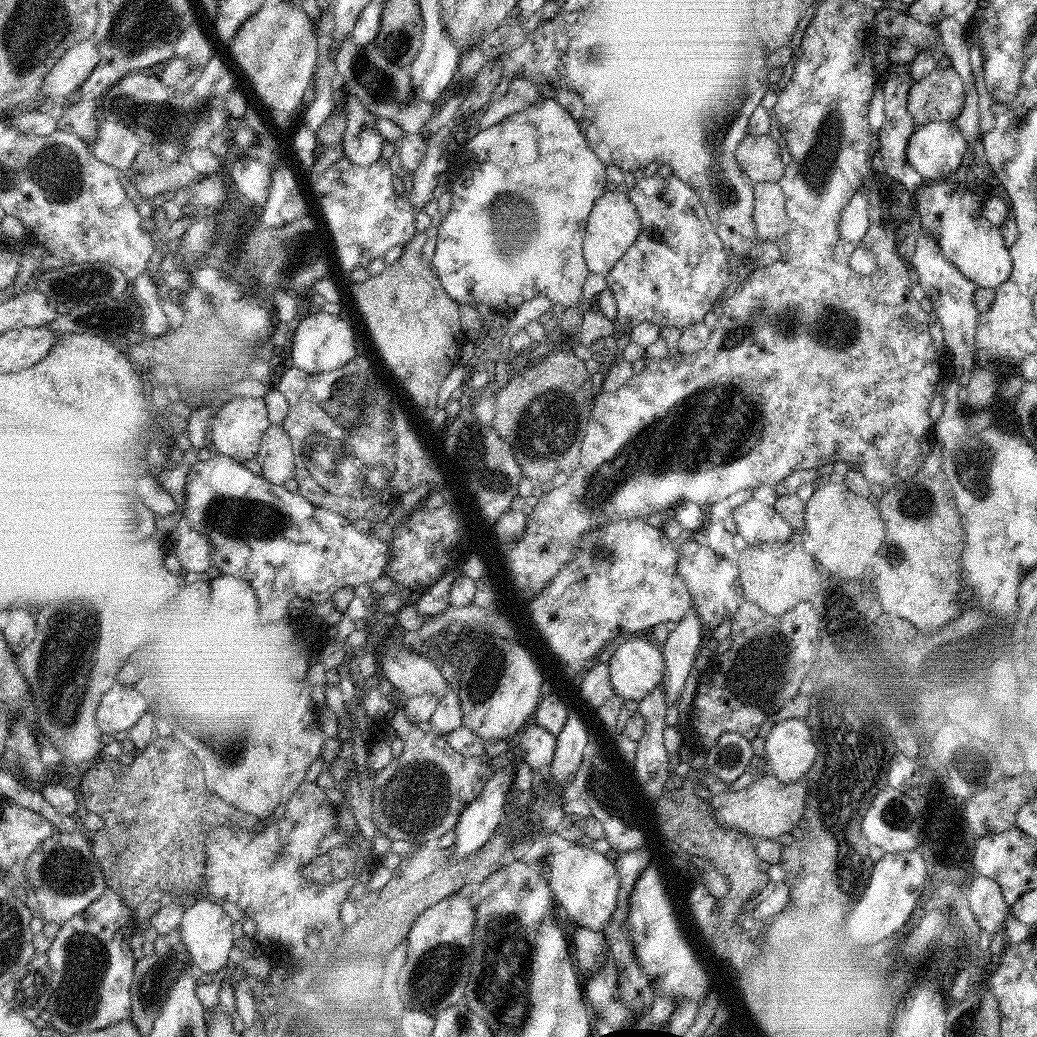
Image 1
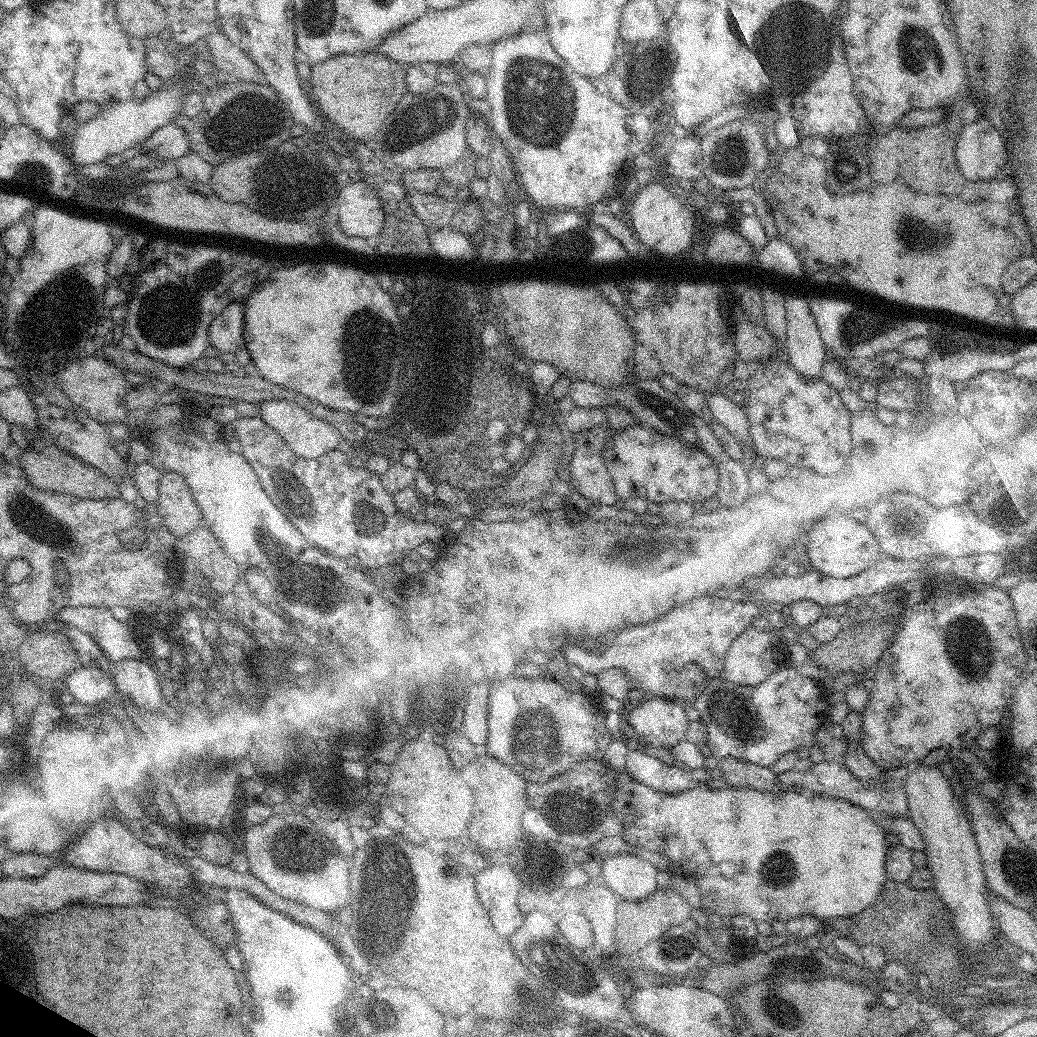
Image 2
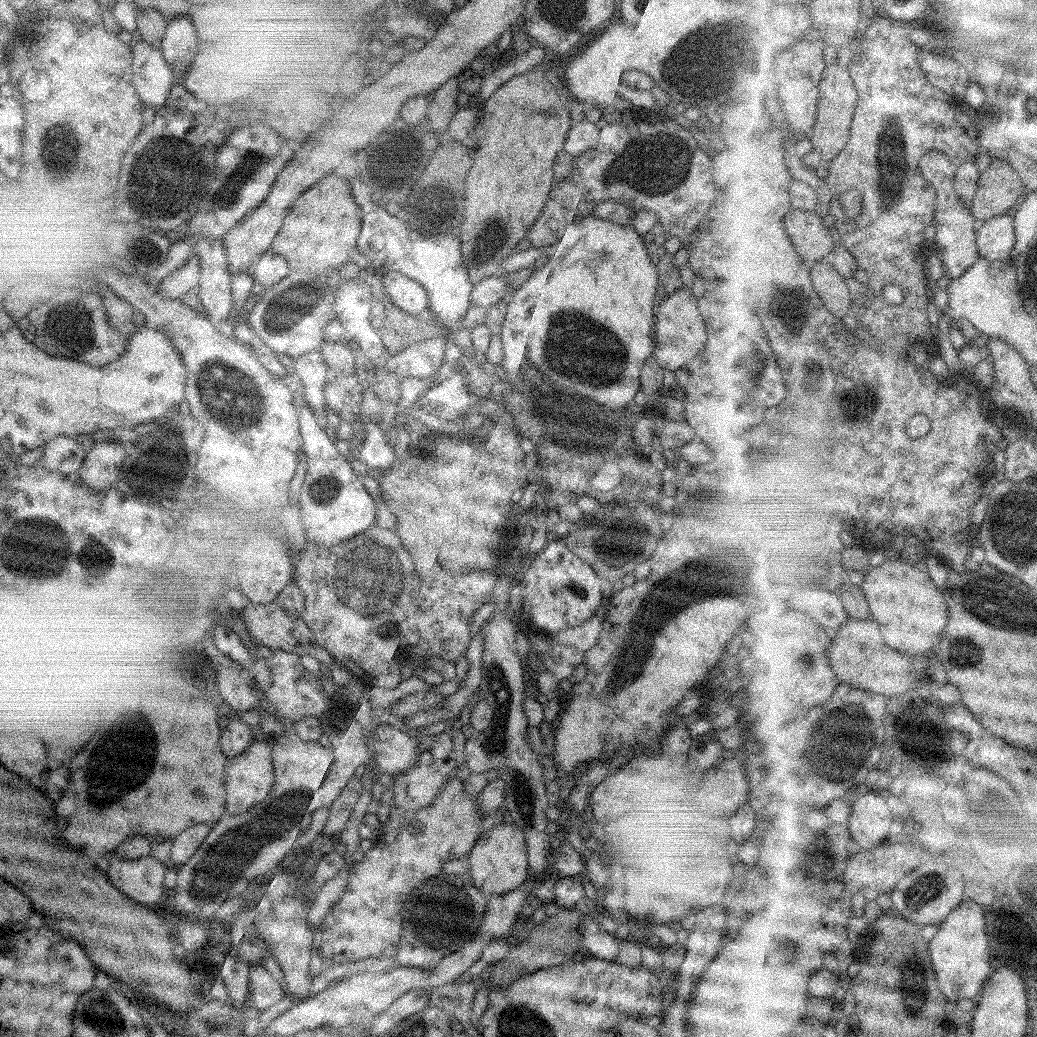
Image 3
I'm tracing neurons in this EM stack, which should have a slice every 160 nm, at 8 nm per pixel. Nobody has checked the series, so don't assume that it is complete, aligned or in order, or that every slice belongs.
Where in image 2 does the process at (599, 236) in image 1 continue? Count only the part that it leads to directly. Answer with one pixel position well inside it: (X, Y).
(308, 438)

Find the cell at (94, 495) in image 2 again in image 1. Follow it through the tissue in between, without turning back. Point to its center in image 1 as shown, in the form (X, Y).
(777, 9)

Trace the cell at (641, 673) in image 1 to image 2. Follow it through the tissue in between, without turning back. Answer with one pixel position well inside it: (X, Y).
(660, 722)

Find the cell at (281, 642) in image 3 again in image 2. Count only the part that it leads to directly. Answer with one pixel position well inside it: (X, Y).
(728, 254)

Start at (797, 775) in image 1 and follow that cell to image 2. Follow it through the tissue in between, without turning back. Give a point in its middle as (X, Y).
(630, 876)

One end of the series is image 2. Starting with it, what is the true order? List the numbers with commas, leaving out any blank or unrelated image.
2, 3, 1

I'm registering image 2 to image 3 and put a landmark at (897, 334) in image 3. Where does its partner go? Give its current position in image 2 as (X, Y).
(221, 638)

